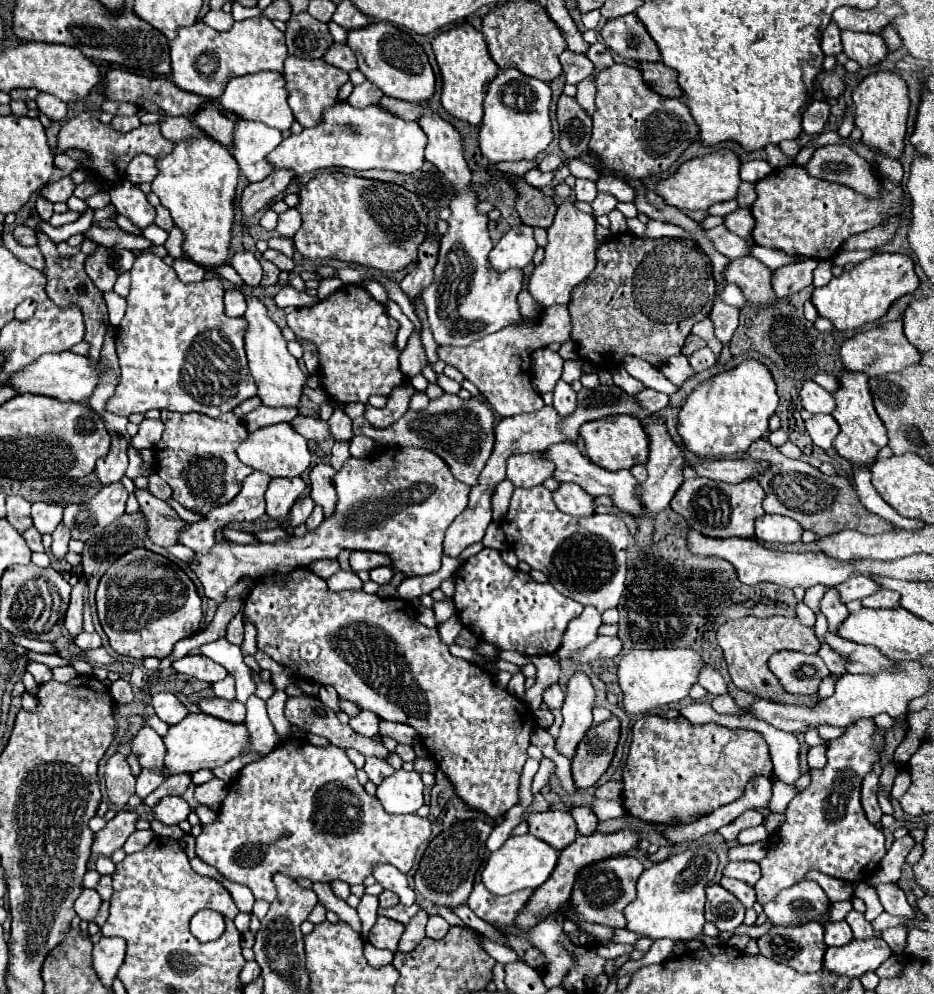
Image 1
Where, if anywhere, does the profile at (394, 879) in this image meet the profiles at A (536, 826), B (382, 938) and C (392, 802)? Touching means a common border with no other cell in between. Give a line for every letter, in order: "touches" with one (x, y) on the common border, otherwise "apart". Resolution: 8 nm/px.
A: apart
B: apart
C: apart

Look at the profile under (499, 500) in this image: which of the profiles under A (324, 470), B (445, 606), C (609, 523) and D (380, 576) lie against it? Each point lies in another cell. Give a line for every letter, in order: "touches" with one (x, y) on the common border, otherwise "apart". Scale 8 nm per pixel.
A: apart
B: apart
C: touches (508, 506)
D: apart

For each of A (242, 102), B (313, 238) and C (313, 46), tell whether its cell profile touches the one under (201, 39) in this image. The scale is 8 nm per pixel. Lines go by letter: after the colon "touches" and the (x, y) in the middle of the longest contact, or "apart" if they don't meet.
A: touches (247, 74)
B: apart
C: touches (285, 43)

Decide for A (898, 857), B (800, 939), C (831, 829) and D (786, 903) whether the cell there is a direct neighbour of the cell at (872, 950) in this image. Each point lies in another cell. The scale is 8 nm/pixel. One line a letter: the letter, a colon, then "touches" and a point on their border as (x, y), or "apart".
A: apart
B: touches (823, 958)
C: apart
D: apart

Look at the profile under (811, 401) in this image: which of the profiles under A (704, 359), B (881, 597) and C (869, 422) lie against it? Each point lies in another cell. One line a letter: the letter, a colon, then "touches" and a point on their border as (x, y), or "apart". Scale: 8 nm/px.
A: apart
B: apart
C: touches (834, 402)

